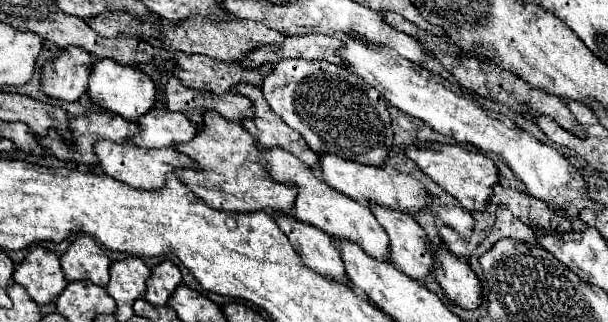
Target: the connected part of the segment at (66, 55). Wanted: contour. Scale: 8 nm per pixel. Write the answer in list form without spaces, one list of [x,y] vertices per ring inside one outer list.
[[[69,46],[59,58],[49,60],[41,72],[41,90],[65,102],[75,102],[87,92],[87,78],[93,68],[89,52]]]

